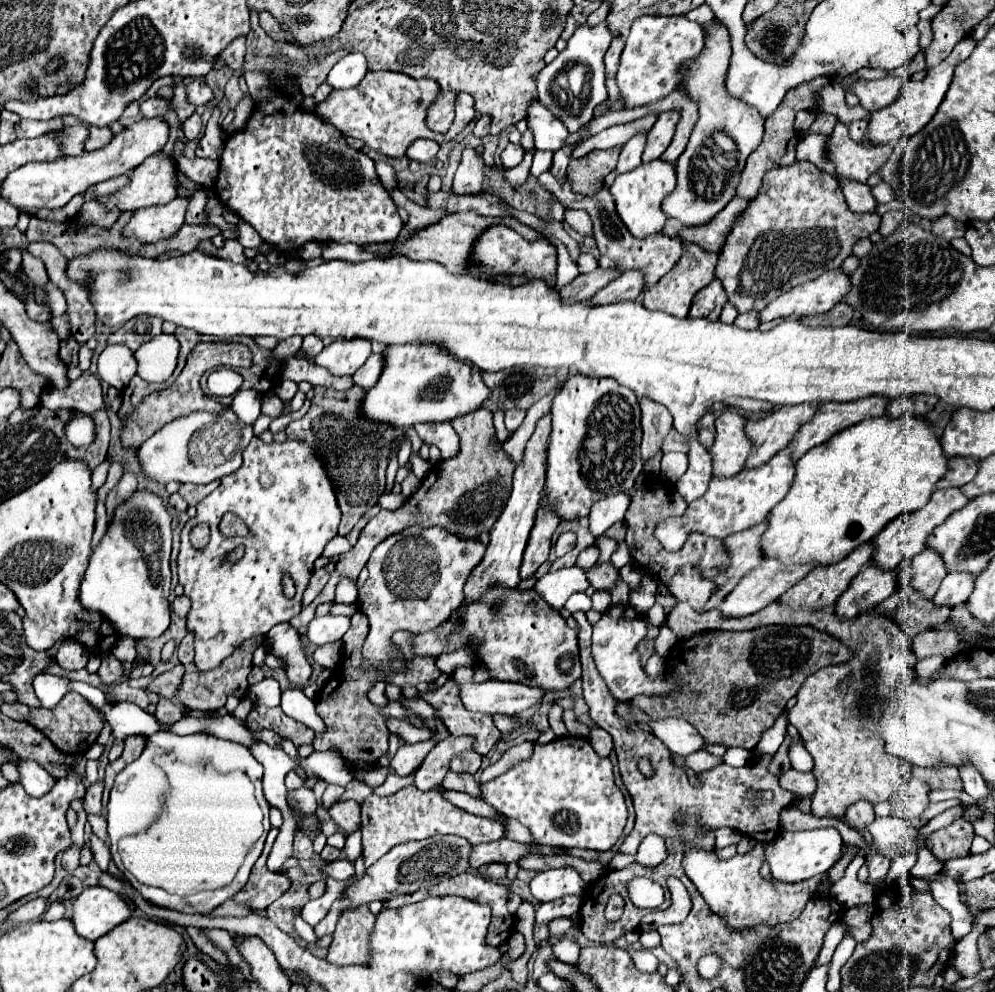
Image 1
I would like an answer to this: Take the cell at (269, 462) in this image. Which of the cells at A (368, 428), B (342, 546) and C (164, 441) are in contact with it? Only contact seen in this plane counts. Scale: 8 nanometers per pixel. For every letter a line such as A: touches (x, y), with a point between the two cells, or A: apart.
A: touches (327, 474)
B: touches (327, 543)
C: touches (242, 459)

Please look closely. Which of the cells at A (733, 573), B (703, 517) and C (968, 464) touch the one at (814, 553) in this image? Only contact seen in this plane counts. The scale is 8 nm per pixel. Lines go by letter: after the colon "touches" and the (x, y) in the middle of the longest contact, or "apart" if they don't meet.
A: touches (760, 540)
B: touches (785, 495)
C: touches (941, 474)

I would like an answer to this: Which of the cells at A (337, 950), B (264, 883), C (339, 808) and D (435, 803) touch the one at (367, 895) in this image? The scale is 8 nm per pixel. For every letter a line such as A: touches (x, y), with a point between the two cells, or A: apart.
A: touches (342, 914)
B: apart
C: apart
D: touches (420, 840)

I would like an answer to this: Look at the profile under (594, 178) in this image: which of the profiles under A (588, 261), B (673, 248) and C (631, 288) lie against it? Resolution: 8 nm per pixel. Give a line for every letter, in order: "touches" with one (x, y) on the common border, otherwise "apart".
A: apart
B: touches (581, 194)
C: apart

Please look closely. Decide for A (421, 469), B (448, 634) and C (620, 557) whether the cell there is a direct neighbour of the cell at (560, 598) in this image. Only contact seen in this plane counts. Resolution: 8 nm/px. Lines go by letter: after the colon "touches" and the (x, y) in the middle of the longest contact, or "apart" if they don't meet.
A: apart
B: touches (544, 599)
C: apart

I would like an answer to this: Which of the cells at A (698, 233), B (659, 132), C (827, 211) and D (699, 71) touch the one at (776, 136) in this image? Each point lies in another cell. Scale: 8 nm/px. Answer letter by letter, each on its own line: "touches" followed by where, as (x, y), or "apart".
A: touches (741, 197)
B: apart
C: touches (766, 172)
D: touches (749, 155)

